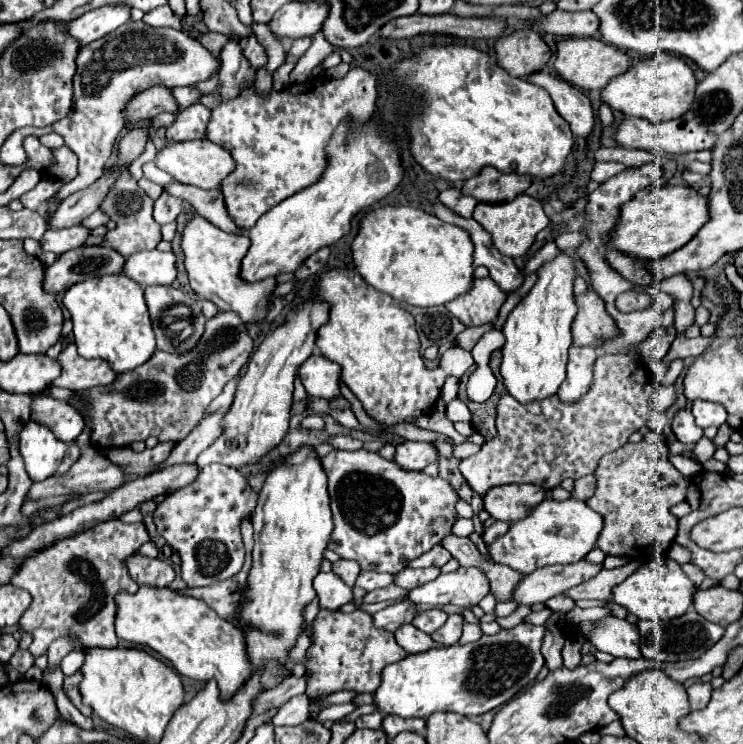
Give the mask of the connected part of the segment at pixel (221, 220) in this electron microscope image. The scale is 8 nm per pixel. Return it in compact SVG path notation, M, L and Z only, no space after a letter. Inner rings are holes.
M178 182L166 186L164 190L176 198L190 202L202 218L206 218L214 226L222 228L224 232L244 234L244 230L236 228L236 222L232 220L232 216L228 216L228 210L224 208L224 200L220 200L220 190L202 190L202 188L186 186L186 184L178 184Z

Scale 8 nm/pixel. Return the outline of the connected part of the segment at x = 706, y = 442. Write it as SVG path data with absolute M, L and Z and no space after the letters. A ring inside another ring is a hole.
M702 438L692 452L694 452L694 460L698 460L698 462L702 464L702 462L706 462L708 458L712 458L712 454L716 452L716 444L712 444L710 438Z

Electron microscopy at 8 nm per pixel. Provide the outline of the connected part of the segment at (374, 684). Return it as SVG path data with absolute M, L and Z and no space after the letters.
M320 608L316 620L312 622L312 644L306 650L306 696L316 698L324 694L332 694L338 690L354 690L354 692L376 692L382 680L382 670L398 660L404 660L406 652L396 644L392 632L380 632L376 624L372 624L372 614L364 610L354 610L352 614L344 614L340 610Z

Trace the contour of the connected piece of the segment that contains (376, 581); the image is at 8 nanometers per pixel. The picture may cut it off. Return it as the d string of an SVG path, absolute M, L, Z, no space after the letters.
M360 572L356 586L372 592L378 588L386 588L394 582L394 574L380 574L380 572Z

